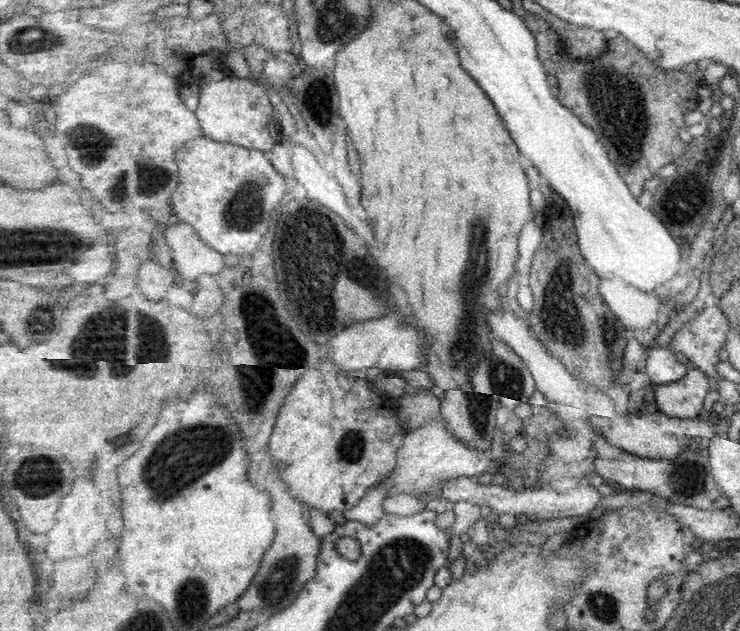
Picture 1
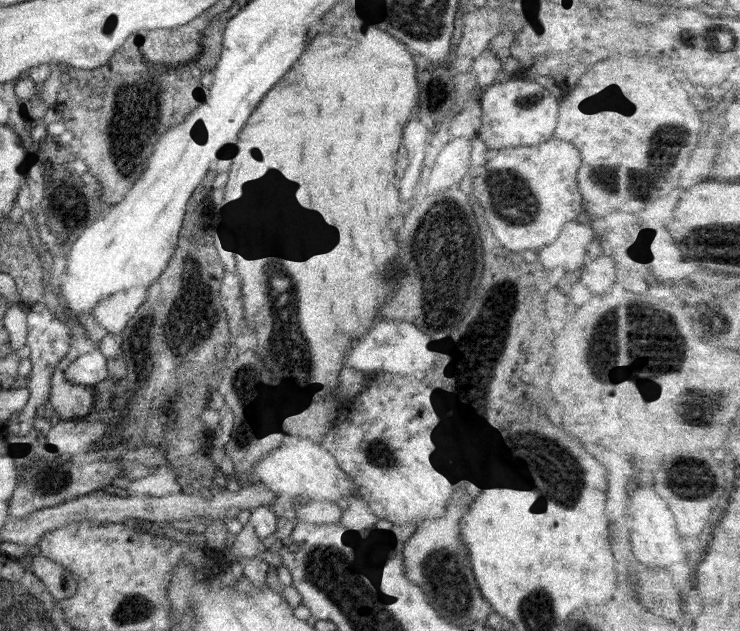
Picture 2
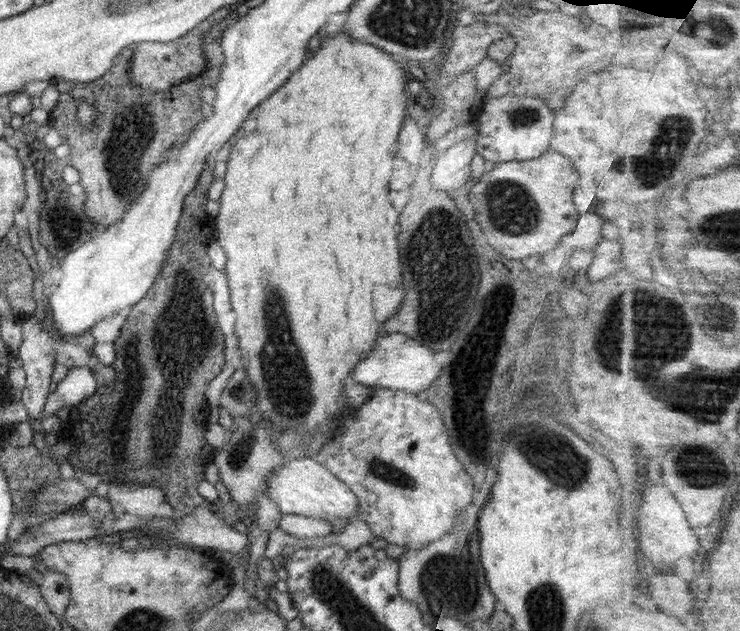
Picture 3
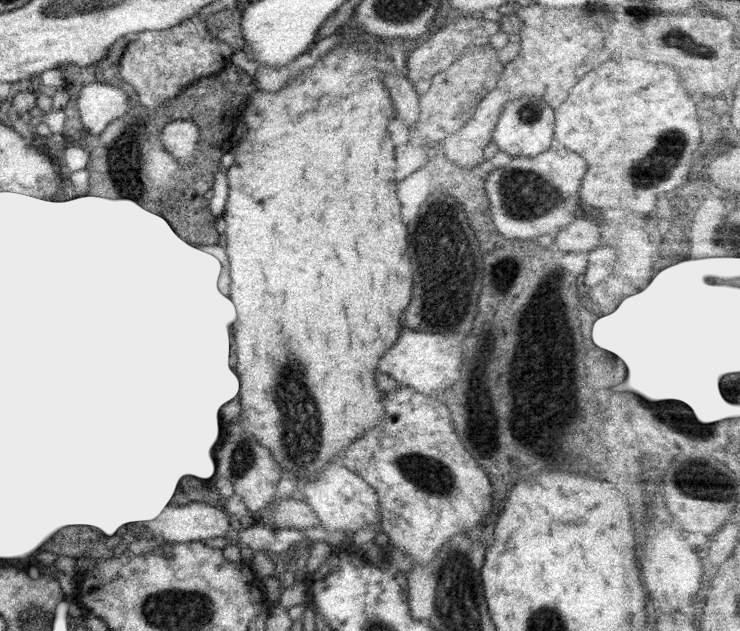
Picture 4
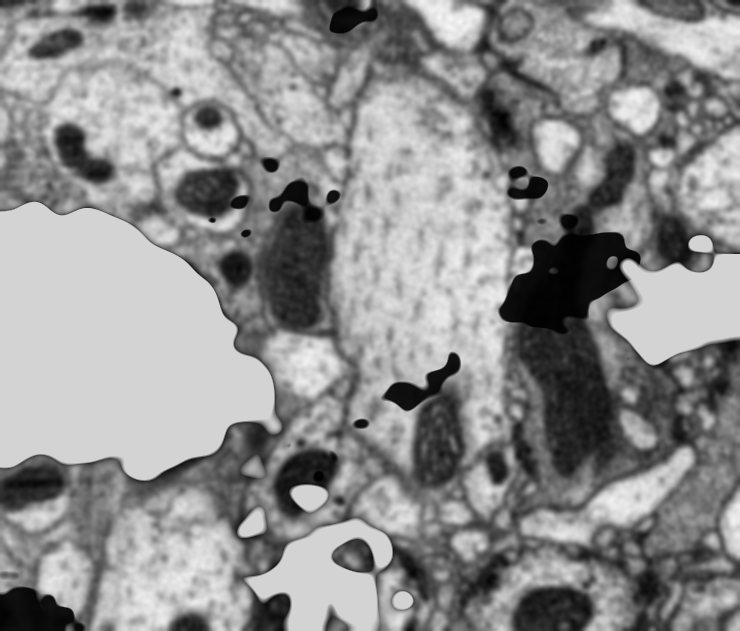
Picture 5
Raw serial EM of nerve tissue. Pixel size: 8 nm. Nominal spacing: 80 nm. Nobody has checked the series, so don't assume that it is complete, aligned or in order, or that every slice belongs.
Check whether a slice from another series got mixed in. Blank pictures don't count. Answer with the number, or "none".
none

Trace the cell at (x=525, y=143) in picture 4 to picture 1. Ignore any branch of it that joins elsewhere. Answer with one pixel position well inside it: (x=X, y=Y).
(x=237, y=111)

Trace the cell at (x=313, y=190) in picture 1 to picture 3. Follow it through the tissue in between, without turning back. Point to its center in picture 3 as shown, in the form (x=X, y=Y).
(x=451, y=172)

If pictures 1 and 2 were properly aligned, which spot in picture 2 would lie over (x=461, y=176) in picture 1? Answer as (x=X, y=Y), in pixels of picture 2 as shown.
(x=292, y=174)

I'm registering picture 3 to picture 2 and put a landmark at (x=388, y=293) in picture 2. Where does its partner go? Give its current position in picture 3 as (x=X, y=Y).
(x=383, y=305)

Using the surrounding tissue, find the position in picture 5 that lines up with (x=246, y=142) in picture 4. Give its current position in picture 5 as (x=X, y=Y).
(x=493, y=142)

